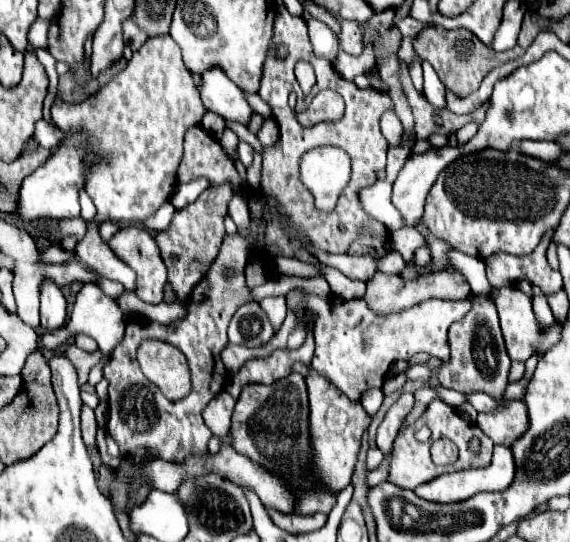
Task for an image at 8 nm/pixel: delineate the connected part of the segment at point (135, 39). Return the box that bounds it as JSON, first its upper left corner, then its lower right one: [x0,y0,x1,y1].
[124,20,148,50]

